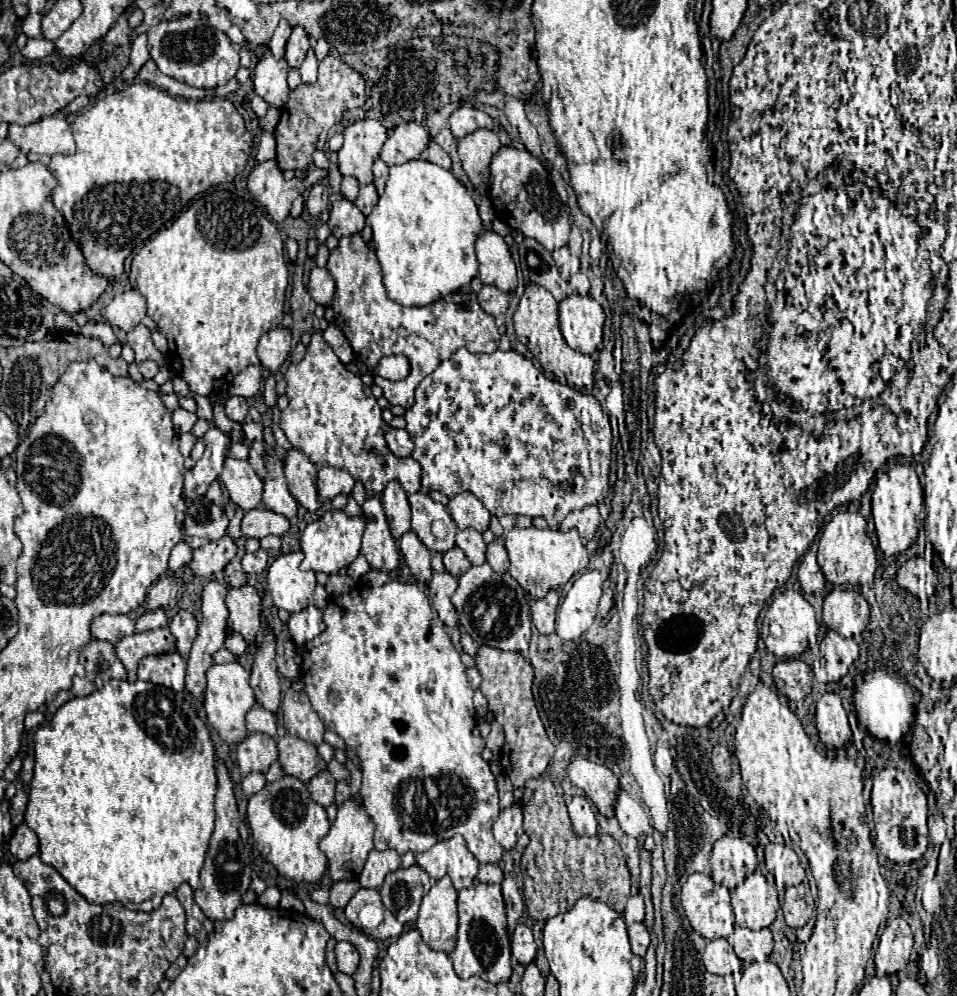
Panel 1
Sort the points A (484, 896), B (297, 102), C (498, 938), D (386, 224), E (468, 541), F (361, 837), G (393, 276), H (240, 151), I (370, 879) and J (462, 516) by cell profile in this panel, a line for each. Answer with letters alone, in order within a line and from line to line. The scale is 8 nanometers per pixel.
A C
B
D G
E
F
H
I
J

